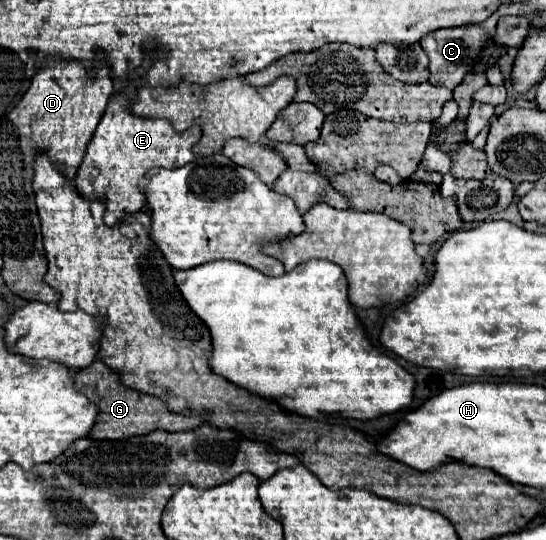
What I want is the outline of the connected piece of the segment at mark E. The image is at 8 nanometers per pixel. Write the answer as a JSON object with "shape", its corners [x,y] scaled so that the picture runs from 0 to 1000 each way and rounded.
{"shape":[[[245,163],[227,167],[220,178],[205,178],[165,267],[154,285],[154,296],[143,311],[136,344],[158,370],[187,370],[194,374],[190,411],[198,419],[212,415],[231,396],[253,393],[267,367],[253,352],[253,337],[267,315],[282,307],[297,311],[330,311],[355,296],[352,270],[366,259],[370,241],[352,233],[337,248],[322,248],[322,241],[304,222],[275,222],[245,215],[234,196],[238,185],[249,178]]]}

